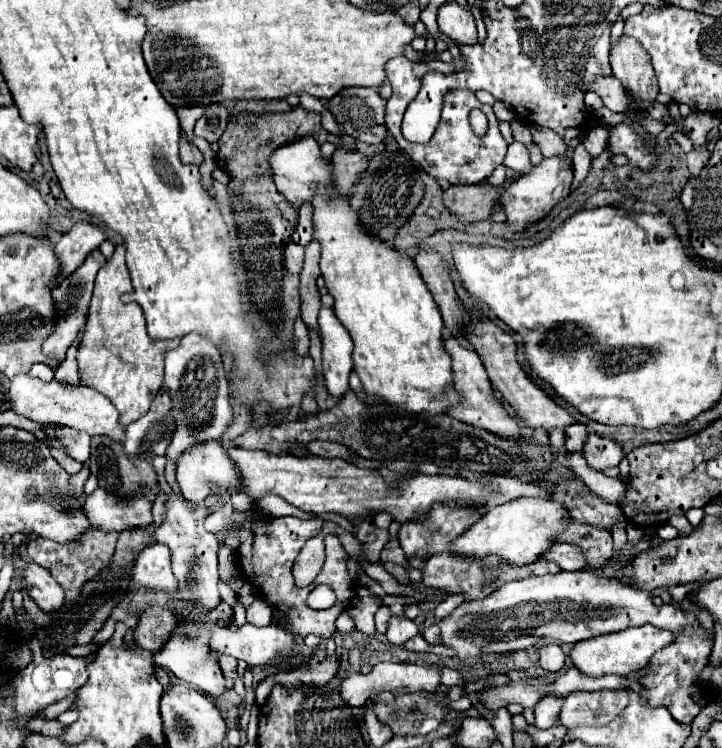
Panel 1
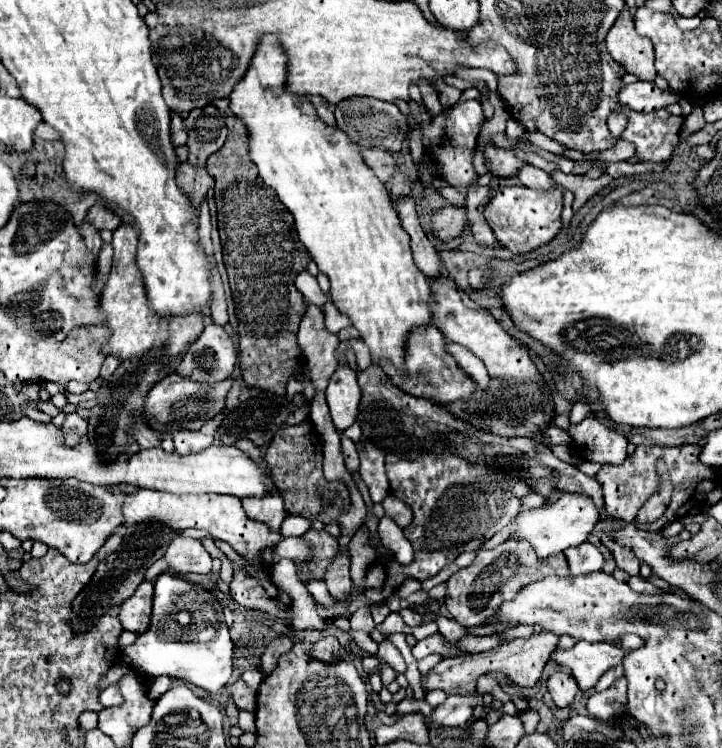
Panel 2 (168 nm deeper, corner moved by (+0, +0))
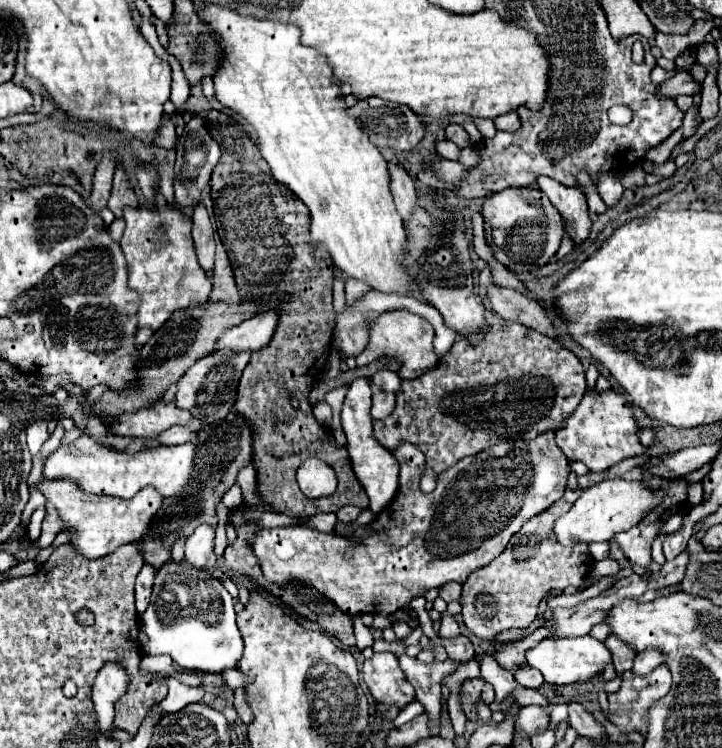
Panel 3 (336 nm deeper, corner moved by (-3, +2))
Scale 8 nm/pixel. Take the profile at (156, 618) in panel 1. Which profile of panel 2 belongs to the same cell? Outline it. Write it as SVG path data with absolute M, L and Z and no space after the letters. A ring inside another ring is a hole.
M144 581L130 599L122 603L120 621L128 631L142 633L148 629L150 613L152 613L152 583Z

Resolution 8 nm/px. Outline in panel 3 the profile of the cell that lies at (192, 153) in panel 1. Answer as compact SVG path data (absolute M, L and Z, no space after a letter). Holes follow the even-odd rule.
M199 201L193 209L193 241L199 257L199 265L209 271L213 269L213 257L215 257L215 241L213 241L213 229L209 221L209 213L205 209L205 203Z

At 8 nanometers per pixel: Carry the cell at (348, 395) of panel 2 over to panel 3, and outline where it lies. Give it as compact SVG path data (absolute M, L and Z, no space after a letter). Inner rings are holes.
M359 377L347 387L347 395L345 395L343 409L341 409L341 427L347 435L347 451L349 451L349 459L353 463L353 471L369 495L369 501L371 501L369 509L373 513L379 513L391 503L391 499L397 493L399 463L395 461L395 457L391 455L389 449L381 447L375 441L373 425L371 425L373 419L371 419L369 411L371 411L371 385L367 379Z

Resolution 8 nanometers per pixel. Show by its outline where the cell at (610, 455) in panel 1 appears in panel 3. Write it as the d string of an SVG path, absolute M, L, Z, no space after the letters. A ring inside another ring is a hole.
M587 391L575 413L571 413L571 417L565 421L563 431L555 433L555 437L569 461L583 461L591 471L605 471L621 459L641 455L645 451L637 439L637 425L633 421L631 407L627 405L625 397L615 391L605 391L601 395L597 391Z

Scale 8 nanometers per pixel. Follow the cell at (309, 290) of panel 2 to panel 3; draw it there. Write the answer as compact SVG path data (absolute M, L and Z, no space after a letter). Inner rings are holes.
M367 291L353 305L345 305L343 313L337 313L337 319L335 319L337 325L333 329L333 349L337 353L345 353L341 357L357 357L365 349L365 345L369 341L369 321L375 321L383 311L391 311L391 309L405 309L405 311L411 311L415 315L425 317L433 325L433 329L435 329L435 353L439 357L443 357L451 349L455 339L457 339L453 329L443 327L441 315L429 303L423 303L423 301L415 299L415 297L399 297L399 295L383 295L383 293L377 293L377 291Z

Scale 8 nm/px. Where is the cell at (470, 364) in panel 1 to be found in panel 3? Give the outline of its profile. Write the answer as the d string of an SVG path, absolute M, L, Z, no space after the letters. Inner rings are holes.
M389 311L371 323L371 335L365 351L357 357L357 365L367 365L375 359L389 357L399 363L399 379L415 379L419 371L433 369L437 365L437 355L433 351L433 325L423 317L407 311Z

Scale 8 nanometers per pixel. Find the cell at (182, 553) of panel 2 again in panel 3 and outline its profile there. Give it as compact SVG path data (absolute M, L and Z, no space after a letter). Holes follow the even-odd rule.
M199 525L195 533L185 541L185 561L205 571L215 567L213 539L215 539L215 531L209 525Z

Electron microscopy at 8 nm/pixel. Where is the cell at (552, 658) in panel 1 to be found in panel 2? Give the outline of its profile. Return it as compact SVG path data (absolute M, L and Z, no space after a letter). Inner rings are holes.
M556 673L548 679L548 691L550 691L556 707L564 709L564 707L570 707L574 703L574 697L578 693L578 685L570 675Z

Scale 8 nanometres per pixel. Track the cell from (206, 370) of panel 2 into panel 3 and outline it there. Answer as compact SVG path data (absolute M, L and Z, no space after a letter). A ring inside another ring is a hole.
M271 311L259 313L239 325L227 329L227 333L223 333L223 337L217 341L213 353L221 351L221 349L239 351L239 353L241 351L257 351L271 341L275 323L277 323L275 313L271 313Z

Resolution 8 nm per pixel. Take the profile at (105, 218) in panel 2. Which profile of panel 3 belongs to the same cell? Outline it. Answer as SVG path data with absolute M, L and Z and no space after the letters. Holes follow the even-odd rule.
M121 169L115 171L115 179L113 179L113 189L111 189L111 197L107 207L113 211L113 215L119 219L123 215L125 207L137 207L137 197L133 193L131 183L127 181L127 177L123 175Z

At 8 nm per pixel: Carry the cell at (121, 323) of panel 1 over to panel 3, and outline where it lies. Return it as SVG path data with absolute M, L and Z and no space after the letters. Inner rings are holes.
M127 207L123 219L127 227L121 239L121 249L127 261L127 285L141 297L137 327L157 331L173 315L173 311L187 309L189 305L201 307L205 301L209 301L213 285L197 263L191 241L191 221L181 211L171 207L161 207L155 211ZM159 225L163 225L163 233L157 233Z

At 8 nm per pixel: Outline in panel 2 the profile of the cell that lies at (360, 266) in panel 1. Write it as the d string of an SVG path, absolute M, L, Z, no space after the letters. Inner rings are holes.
M264 35L256 47L256 53L252 57L252 63L248 67L248 71L244 73L244 77L234 85L232 93L230 93L230 111L232 115L236 115L246 127L248 127L248 145L250 145L250 159L252 163L258 167L260 171L260 177L264 179L264 183L268 187L274 187L278 199L288 207L288 211L294 215L294 223L296 223L296 231L300 235L300 241L302 245L306 247L306 251L310 253L312 261L318 265L320 273L328 275L330 279L330 295L338 307L338 311L346 317L352 319L354 327L360 331L362 335L362 341L370 347L370 353L372 353L372 359L388 359L392 361L394 367L402 367L404 365L404 339L408 337L408 333L414 329L414 327L422 327L422 325L428 325L432 321L432 313L430 313L430 307L432 307L432 295L430 295L430 281L428 277L414 265L412 261L412 251L410 251L410 237L406 235L406 231L402 231L402 225L400 225L400 219L398 219L398 213L394 209L394 203L392 203L392 195L390 191L386 189L386 185L374 175L374 171L364 163L364 157L360 153L360 147L338 127L328 127L316 113L316 107L308 101L308 97L304 95L294 95L286 89L286 69L288 69L288 57L286 57L286 51L278 39L278 35Z

